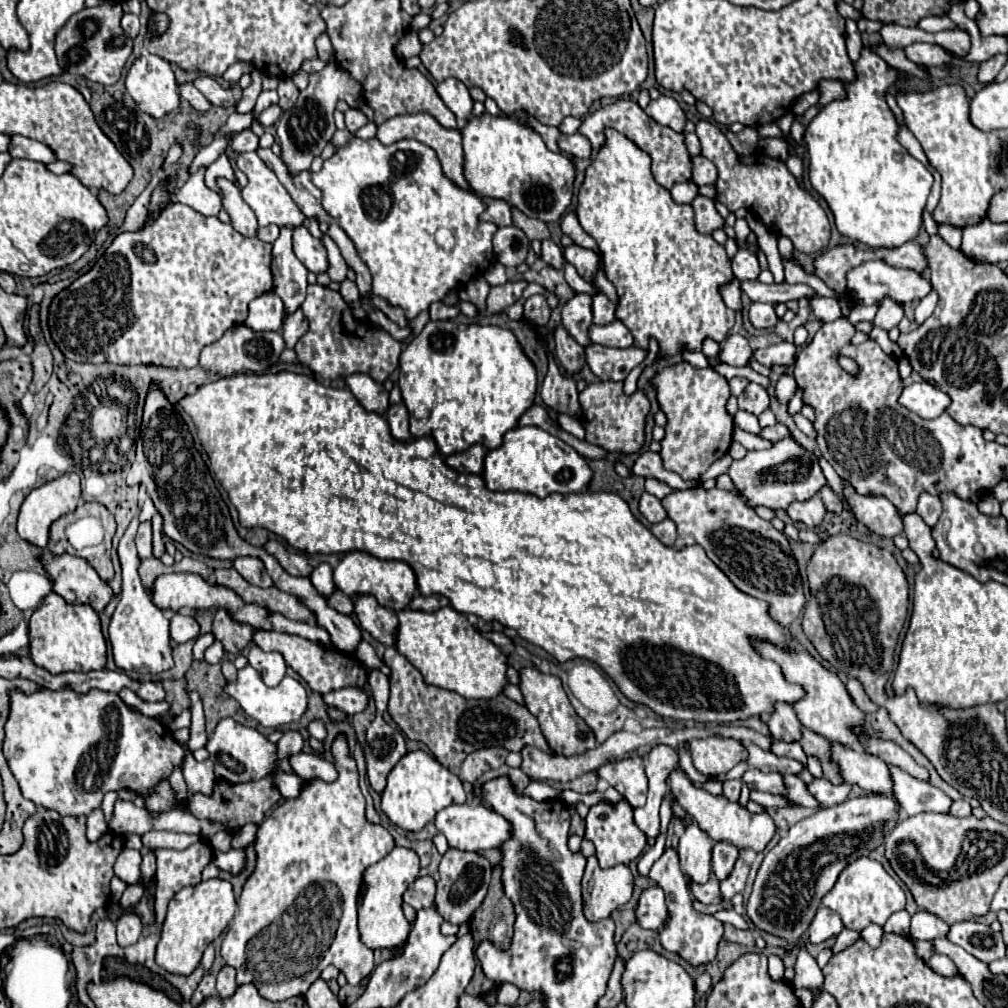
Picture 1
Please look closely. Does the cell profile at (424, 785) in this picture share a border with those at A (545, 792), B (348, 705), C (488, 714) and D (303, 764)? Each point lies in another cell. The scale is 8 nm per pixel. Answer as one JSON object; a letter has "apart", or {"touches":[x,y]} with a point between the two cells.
{"A":"apart","B":"apart","C":{"touches":[439,762]},"D":"apart"}

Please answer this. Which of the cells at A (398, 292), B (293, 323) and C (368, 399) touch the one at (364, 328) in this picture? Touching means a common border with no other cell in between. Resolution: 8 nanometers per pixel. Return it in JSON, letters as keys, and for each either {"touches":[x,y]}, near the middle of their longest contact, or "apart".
{"A":"apart","B":{"touches":[307,327]},"C":{"touches":[365,374]}}

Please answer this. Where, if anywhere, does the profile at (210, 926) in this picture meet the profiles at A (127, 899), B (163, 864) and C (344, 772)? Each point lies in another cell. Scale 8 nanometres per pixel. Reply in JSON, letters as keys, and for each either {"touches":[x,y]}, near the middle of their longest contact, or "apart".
{"A":"apart","B":{"touches":[175,894]},"C":{"touches":[234,916]}}

